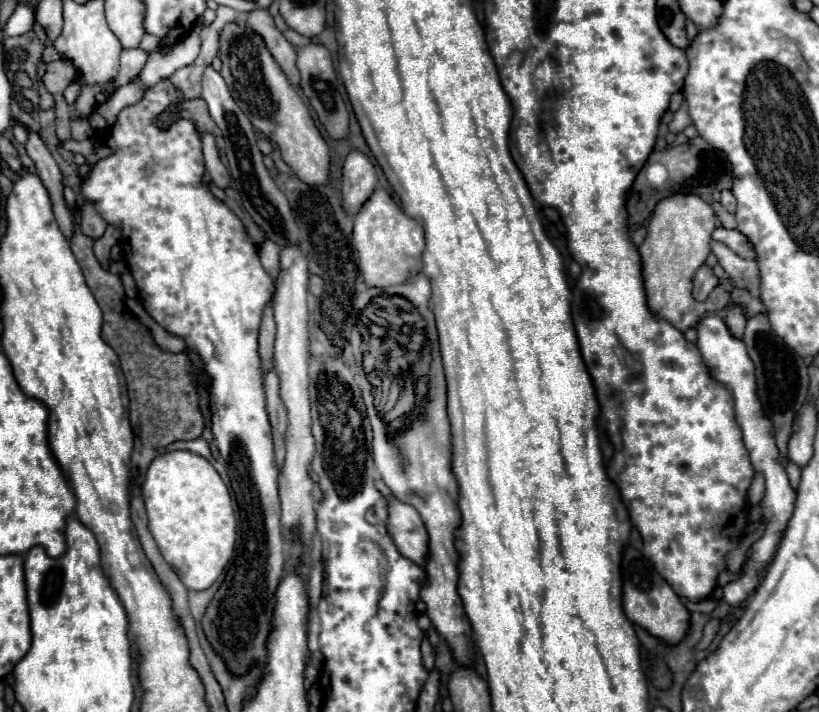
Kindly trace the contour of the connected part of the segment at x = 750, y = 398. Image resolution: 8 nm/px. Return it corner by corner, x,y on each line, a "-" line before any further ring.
712,317
704,320
700,320
696,326
697,340
696,346
700,348
700,354
712,374
712,378
716,378
718,382
722,382
724,386
728,386
734,394
734,402
736,402
736,420
742,428
742,434
744,434
744,444
750,452
750,460
752,460
752,466
756,472
762,472
764,478
766,478
766,496
764,500
760,502
762,506
762,512
764,512
764,518
768,520
766,524
766,532
764,536
752,544
752,556
746,560
744,568
742,568
742,574
738,580
734,580
732,584
726,584
724,586
724,596
722,600
730,606
738,606
740,602
746,600
746,596
758,586
758,570
768,566
768,562
774,558
774,552
776,552
776,544
778,544
778,538
780,538
780,532
786,528
786,522
788,518
792,516
792,508
794,508
794,502
796,502
796,494
794,490
790,488
790,482
788,482
788,476
786,476
786,470
782,466
782,462
778,460
778,448
774,444
774,436
772,436
772,426
770,422
764,418
762,414
762,406
758,402
758,396
756,396
756,378
754,378
754,366
752,366
752,360
748,358
748,352
744,348
744,344
736,338
730,336
730,332
723,319

